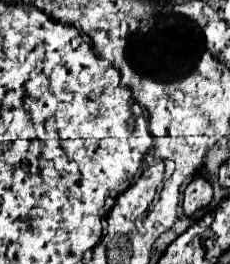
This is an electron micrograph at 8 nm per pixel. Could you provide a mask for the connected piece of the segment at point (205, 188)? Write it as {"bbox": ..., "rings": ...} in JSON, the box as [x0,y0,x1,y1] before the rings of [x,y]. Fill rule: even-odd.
{"bbox":[184,177,212,217],"rings":[[[196,177],[186,189],[184,189],[184,213],[192,217],[198,209],[204,209],[212,201],[212,187],[204,177]]]}

